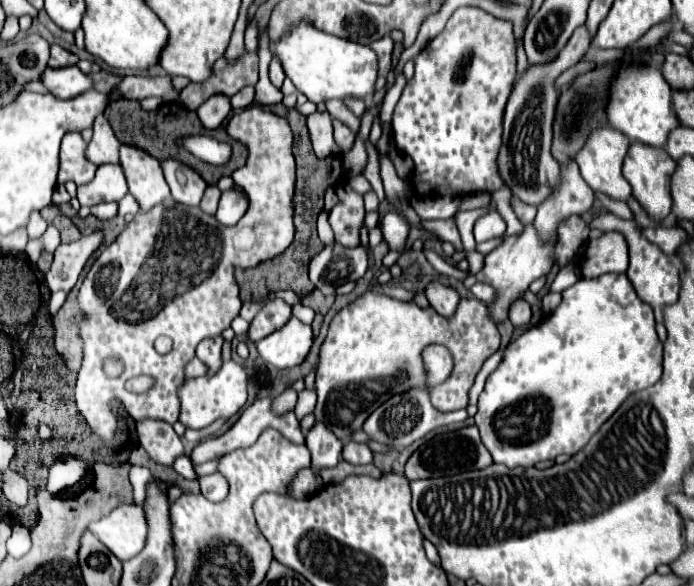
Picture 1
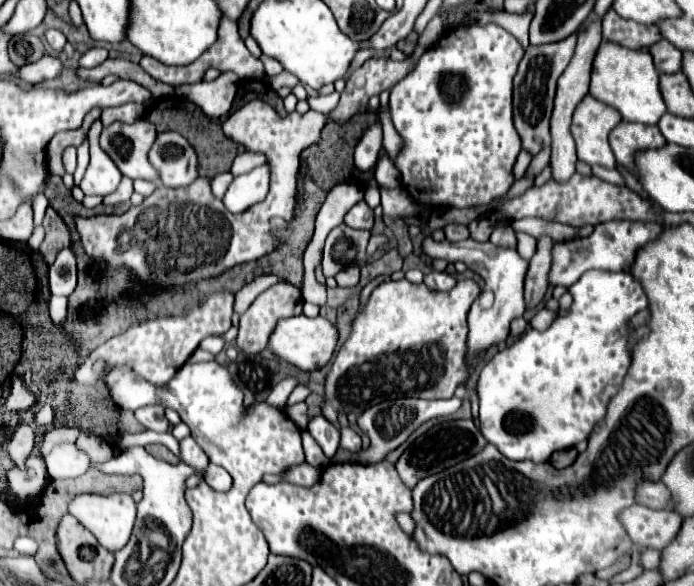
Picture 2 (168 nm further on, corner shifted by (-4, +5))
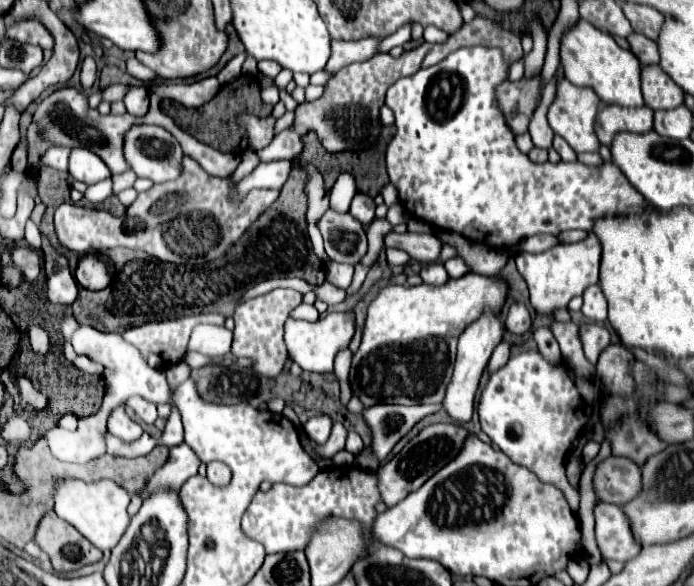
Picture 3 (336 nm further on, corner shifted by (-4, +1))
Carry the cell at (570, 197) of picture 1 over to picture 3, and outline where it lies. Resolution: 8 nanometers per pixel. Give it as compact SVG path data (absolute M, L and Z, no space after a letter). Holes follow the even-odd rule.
M514 302L508 310L508 316L506 316L506 326L508 326L508 332L514 332L514 334L524 334L526 330L530 330L530 324L532 324L532 318L530 318L530 310L526 304L522 302Z

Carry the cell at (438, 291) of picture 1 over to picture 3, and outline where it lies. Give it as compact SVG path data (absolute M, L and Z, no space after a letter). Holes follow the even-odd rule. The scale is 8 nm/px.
M436 262L436 264L426 264L422 266L422 272L420 272L424 284L432 284L432 286L442 286L450 280L446 268L442 266L442 262Z

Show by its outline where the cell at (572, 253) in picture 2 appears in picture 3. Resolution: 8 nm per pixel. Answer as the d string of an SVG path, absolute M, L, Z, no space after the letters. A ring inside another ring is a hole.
M592 232L586 236L586 240L576 242L576 244L556 244L554 248L550 248L550 250L546 250L546 252L538 252L538 254L522 252L522 254L518 254L518 256L516 256L516 266L518 266L518 272L522 274L522 278L524 278L526 284L528 284L532 308L534 308L536 312L540 312L540 314L552 314L554 308L564 308L564 306L568 306L568 302L570 302L574 296L582 296L582 292L584 292L586 286L598 282L600 258L602 258L602 244L600 244L598 236L592 234Z

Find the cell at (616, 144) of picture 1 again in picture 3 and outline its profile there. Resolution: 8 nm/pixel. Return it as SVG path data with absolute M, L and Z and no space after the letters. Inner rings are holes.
M566 78L558 84L558 96L554 100L554 104L548 110L548 122L550 128L554 130L554 134L562 136L570 148L580 154L580 152L598 152L600 150L600 140L596 136L594 124L596 124L596 116L600 110L602 102L596 96L596 92L592 92L592 88L578 88L572 82L568 82Z

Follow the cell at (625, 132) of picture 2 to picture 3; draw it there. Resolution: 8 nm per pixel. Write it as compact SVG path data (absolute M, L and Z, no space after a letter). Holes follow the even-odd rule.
M604 106L596 118L596 134L602 144L612 146L612 140L620 132L634 132L634 134L648 134L652 132L654 112L648 106L642 108L618 108L618 106Z

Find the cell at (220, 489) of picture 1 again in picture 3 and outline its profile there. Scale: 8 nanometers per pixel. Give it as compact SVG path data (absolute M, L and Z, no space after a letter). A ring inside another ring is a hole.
M210 462L208 464L208 480L214 486L218 486L218 488L226 486L230 482L230 476L232 474L230 474L230 468L226 464L222 464L222 462Z

